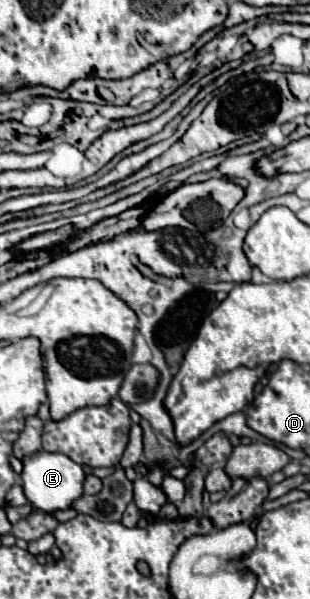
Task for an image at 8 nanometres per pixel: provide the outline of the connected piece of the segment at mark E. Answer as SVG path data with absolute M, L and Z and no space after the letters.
M36 452L32 456L22 458L22 488L28 498L28 502L46 514L54 514L58 510L68 510L74 500L78 500L84 494L84 468L76 464L66 454L52 454L52 452Z

